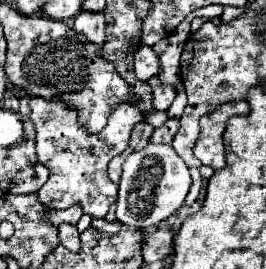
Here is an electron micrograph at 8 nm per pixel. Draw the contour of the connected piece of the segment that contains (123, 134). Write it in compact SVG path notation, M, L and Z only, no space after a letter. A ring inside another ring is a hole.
M30 98L30 110L30 118L36 128L38 162L50 170L48 182L38 190L40 202L54 210L80 204L88 216L104 218L118 194L118 184L114 184L106 172L108 162L128 148L130 132L134 124L144 120L144 116L134 106L118 106L118 110L108 118L108 124L98 134L90 134L78 126L74 110L62 106L62 102Z

